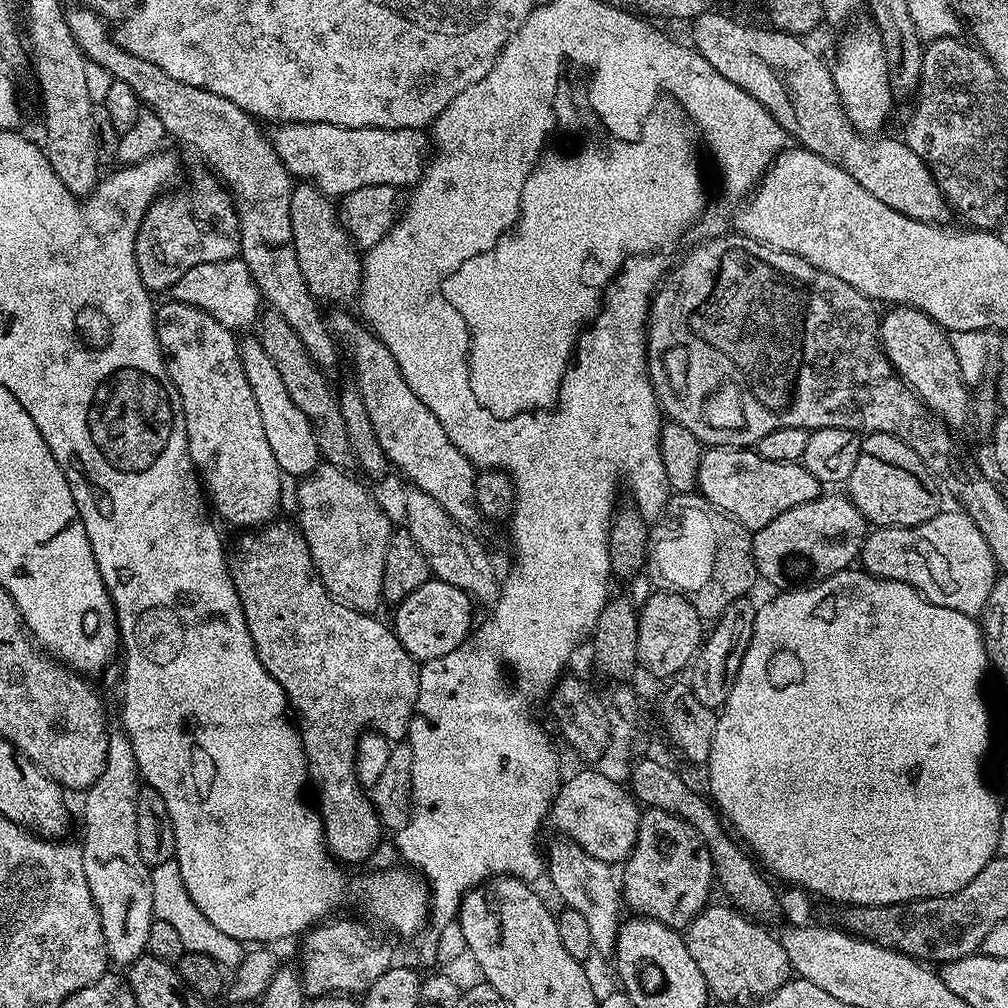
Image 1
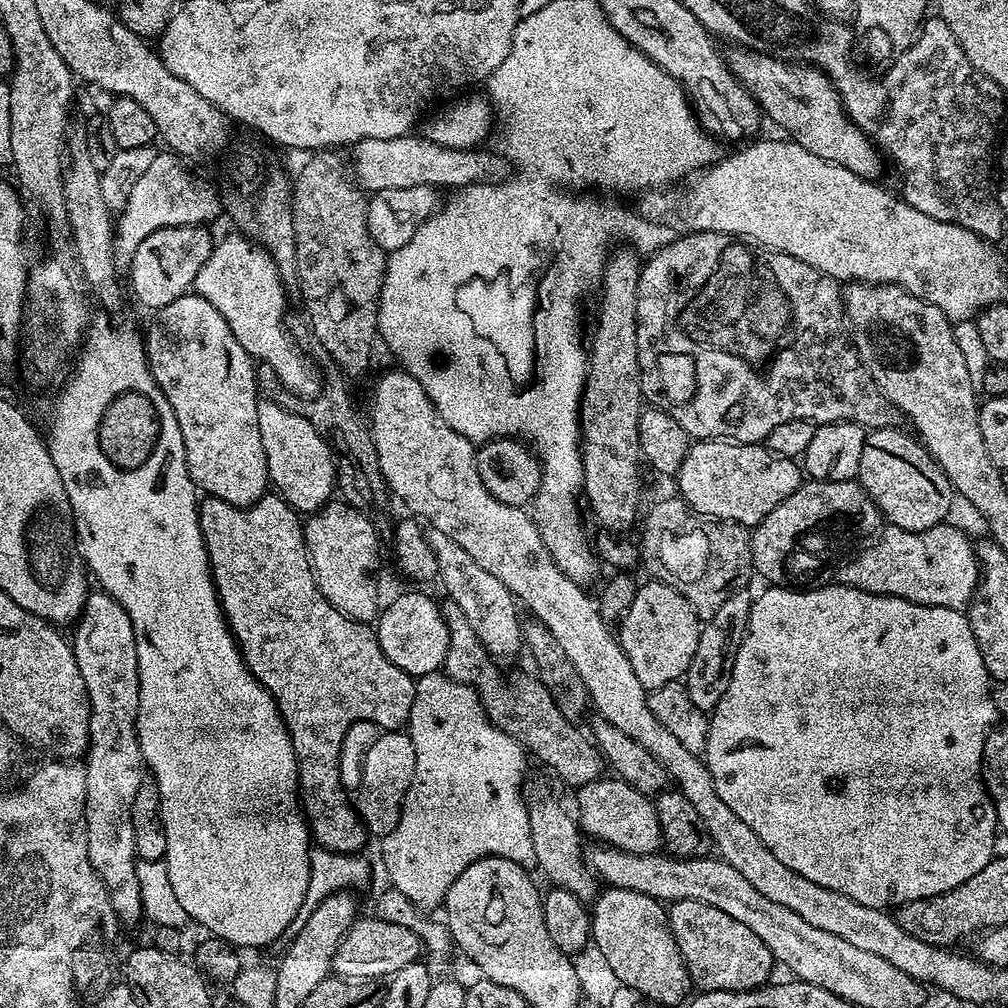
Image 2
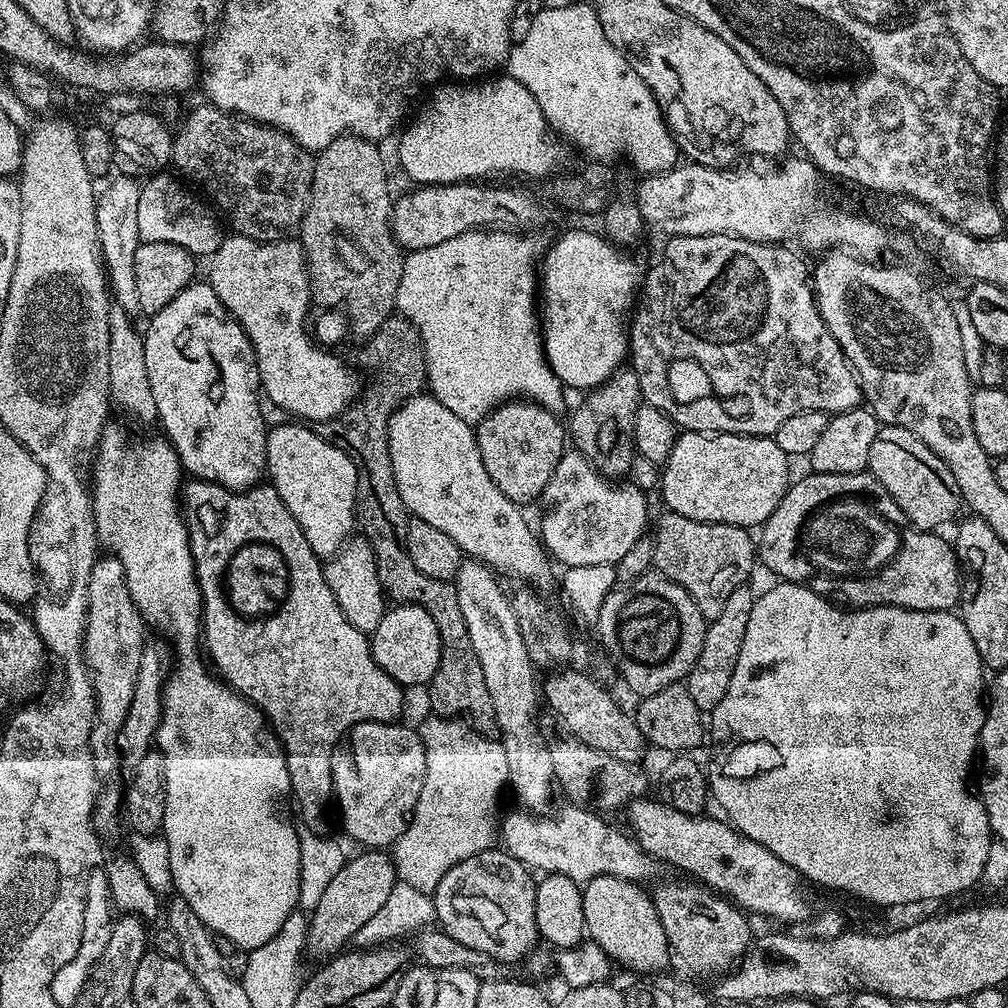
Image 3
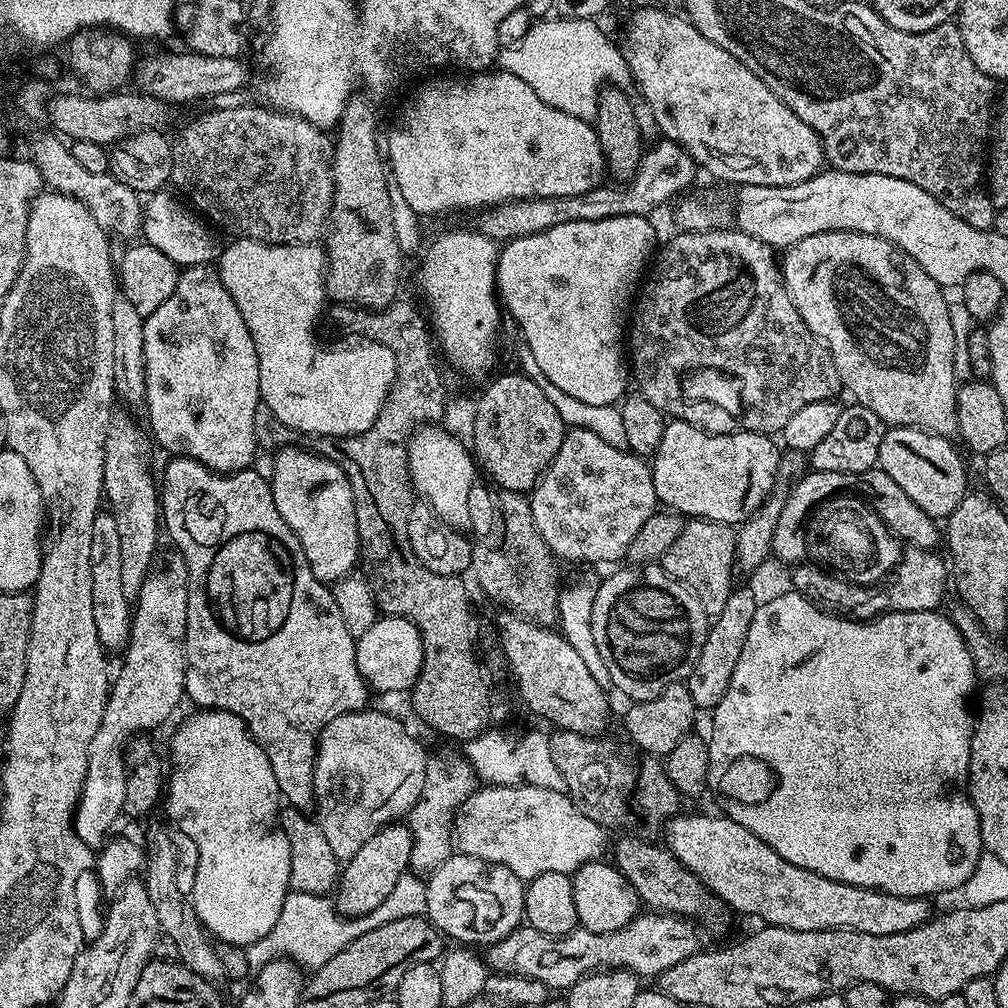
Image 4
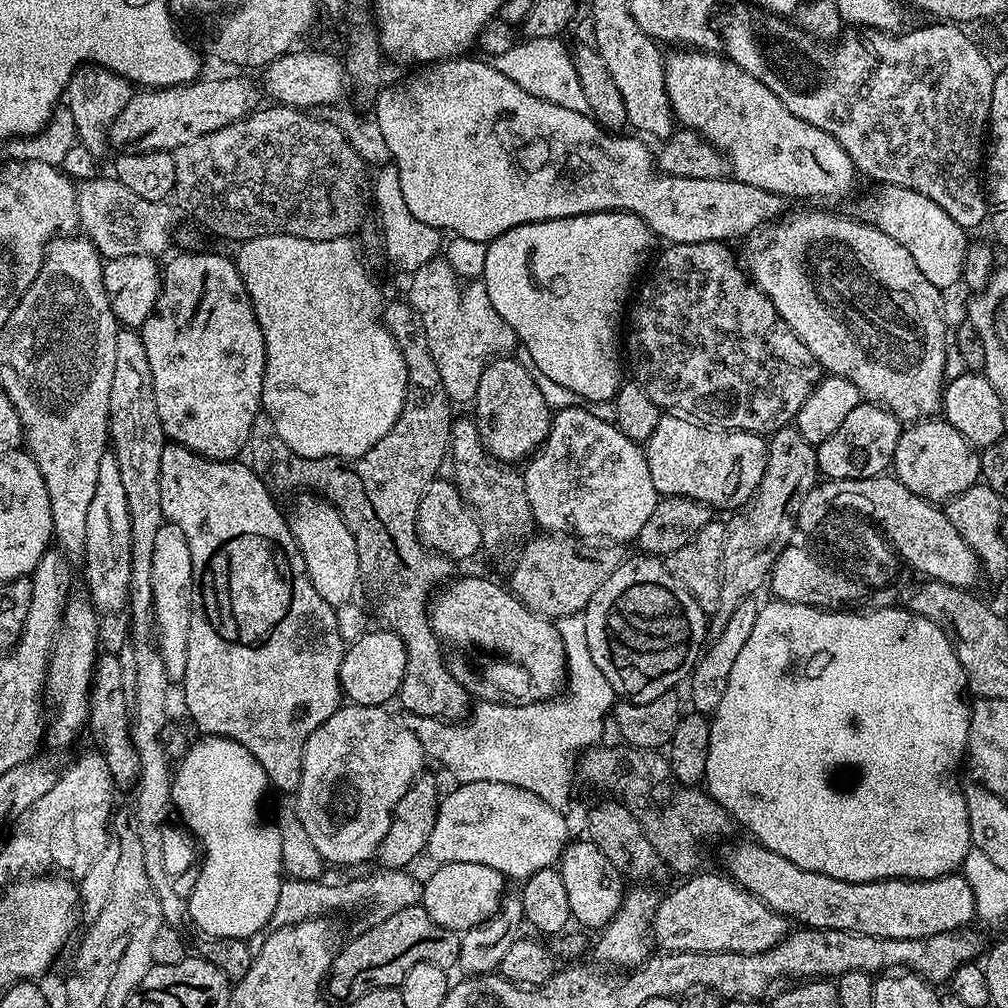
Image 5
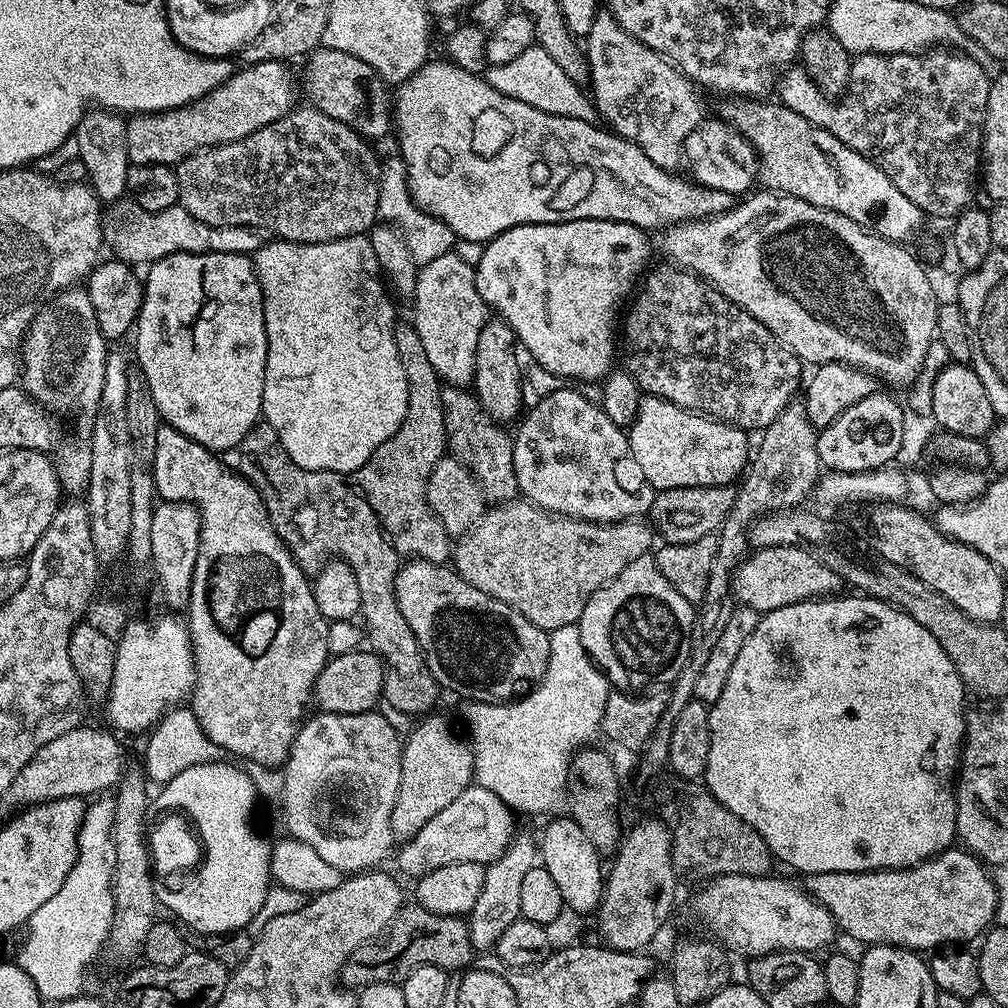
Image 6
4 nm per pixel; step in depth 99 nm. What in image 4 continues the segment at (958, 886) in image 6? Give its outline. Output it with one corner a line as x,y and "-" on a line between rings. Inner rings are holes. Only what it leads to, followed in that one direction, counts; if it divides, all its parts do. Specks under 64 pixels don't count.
677,814
668,821
666,833
668,841
666,847
674,853
690,870
714,893
723,900
729,909
741,912
744,916
757,916
760,922
773,928
786,930
830,930
831,928
845,928
851,932
862,934
902,934
922,926
932,915
927,899
918,896
895,896
880,892
876,888
863,888
846,882
834,882
830,878
822,878
822,874
814,874
810,870
802,870
802,866
794,866
786,862
766,842
762,842
746,826
738,826
729,816
684,816

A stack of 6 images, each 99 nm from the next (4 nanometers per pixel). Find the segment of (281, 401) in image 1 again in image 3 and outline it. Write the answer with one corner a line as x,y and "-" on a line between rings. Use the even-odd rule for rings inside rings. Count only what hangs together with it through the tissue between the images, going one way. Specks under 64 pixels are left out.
300,422
288,423
292,424
268,428
266,476
272,488
278,490
278,498
286,502
286,510
294,514
294,522
302,526
310,550
314,550
318,557
331,558
348,543
358,524
356,467
346,453
338,450
338,446
323,440
315,427

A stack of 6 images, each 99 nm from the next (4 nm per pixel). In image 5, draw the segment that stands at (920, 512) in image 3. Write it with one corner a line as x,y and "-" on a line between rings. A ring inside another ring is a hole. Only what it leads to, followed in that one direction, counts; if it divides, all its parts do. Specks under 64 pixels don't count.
925,418
905,427
894,450
892,468
896,479
914,490
914,494
933,502
952,500
982,480
980,452
943,418

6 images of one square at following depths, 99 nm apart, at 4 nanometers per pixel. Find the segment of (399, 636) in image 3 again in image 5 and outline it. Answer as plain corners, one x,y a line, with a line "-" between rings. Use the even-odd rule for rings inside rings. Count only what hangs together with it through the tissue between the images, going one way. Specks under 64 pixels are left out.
370,630
358,642
344,649
340,667
340,690
351,703
379,708
387,705
387,700
397,699
402,678
406,674
406,646
398,634
387,630

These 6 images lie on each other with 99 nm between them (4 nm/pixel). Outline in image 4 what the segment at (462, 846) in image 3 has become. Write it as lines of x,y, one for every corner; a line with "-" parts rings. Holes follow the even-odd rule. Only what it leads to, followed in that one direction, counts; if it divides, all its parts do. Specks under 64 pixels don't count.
440,752
429,759
420,801
406,817
408,829
412,832
412,849
408,866
413,873
430,874
453,855
456,811
478,787
478,777
468,763
467,756
456,752

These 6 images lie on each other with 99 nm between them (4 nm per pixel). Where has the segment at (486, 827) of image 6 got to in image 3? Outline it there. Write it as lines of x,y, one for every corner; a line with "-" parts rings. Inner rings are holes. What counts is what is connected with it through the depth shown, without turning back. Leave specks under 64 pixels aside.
567,806
561,810
557,816
548,816
549,814
536,815
527,810
512,812
503,821
498,824
498,840
502,845
503,851
509,852
516,860
521,860
524,867
529,870
535,870
540,874
553,872
554,874
566,874
566,878
575,880
577,884
583,886
589,880
599,876
613,876
623,880
634,880
645,882
659,869
662,864
646,854
635,839
627,831
619,832
612,824
607,824
603,815
589,810
584,806

